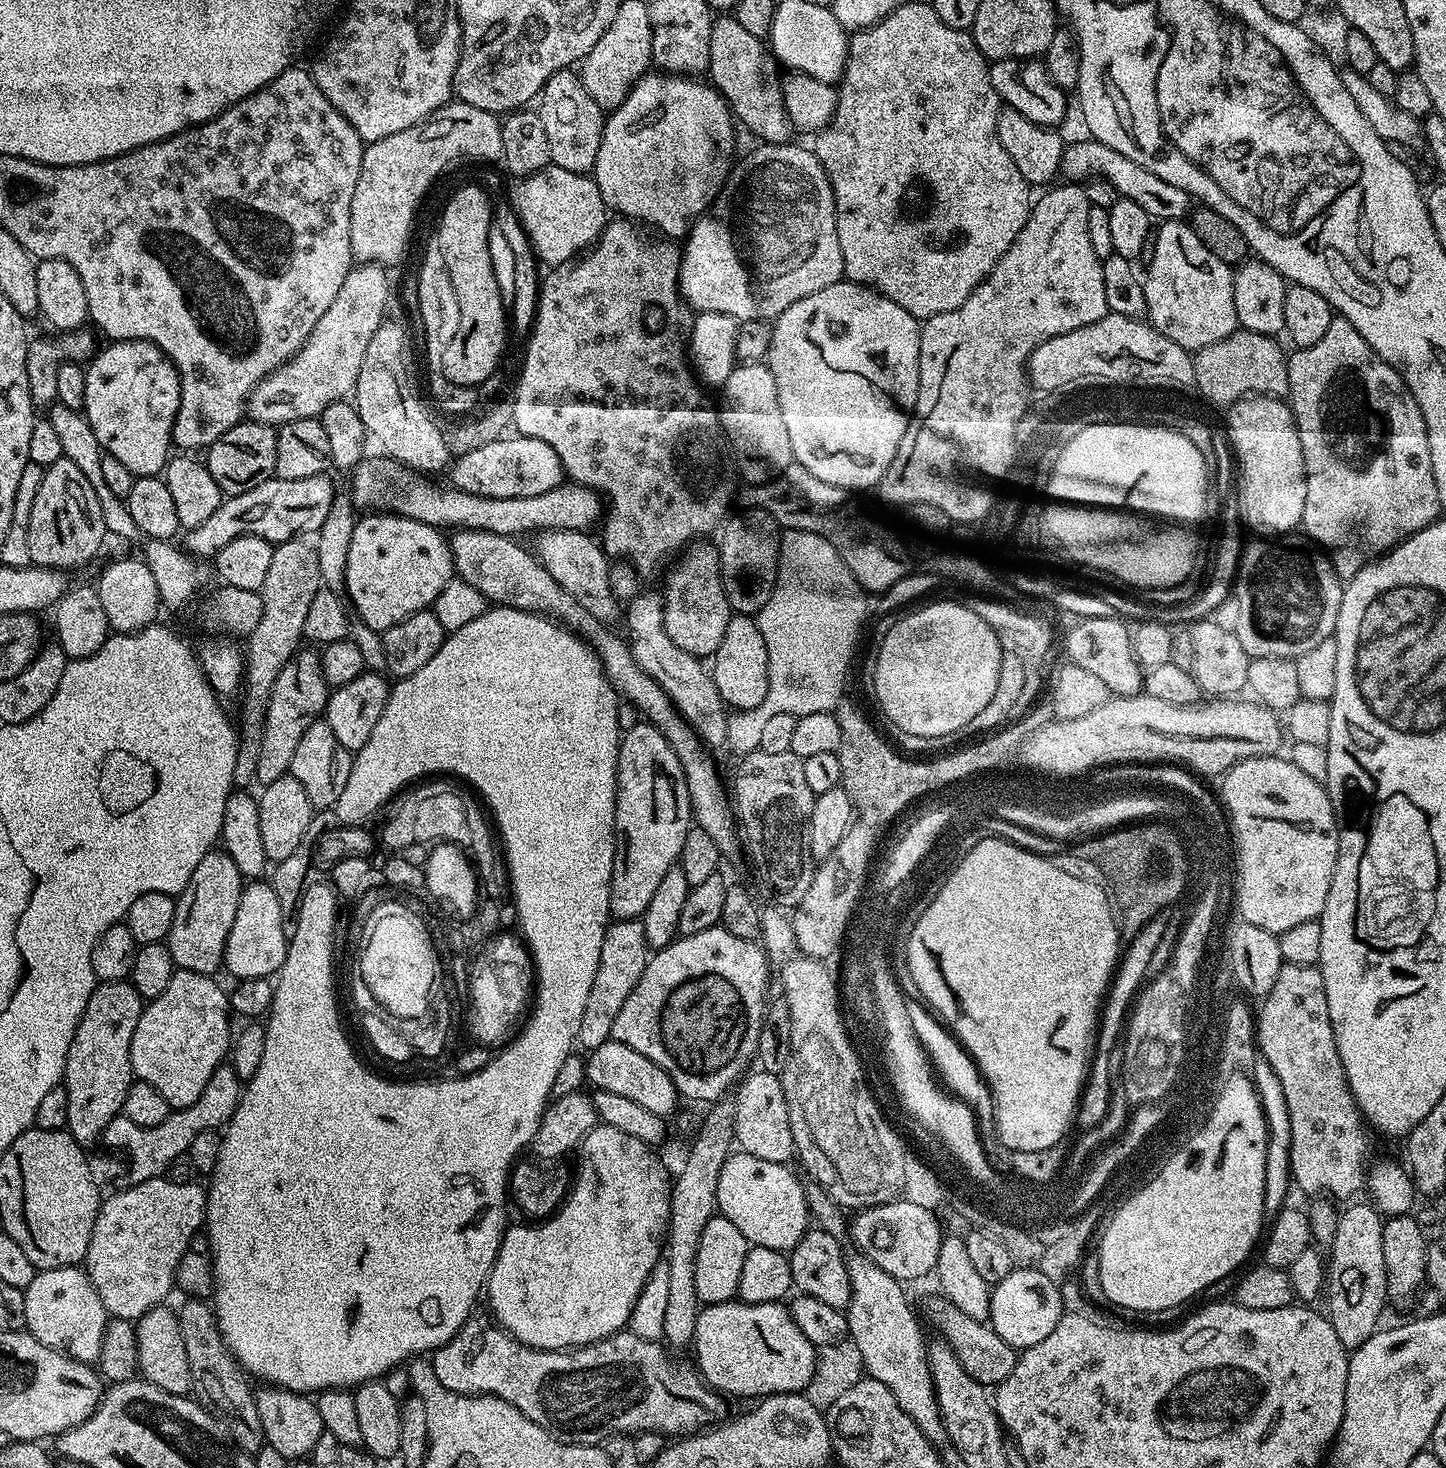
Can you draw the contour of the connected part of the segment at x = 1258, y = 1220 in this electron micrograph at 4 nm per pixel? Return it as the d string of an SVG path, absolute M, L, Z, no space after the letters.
M1251 1079L1232 1080L1232 1085L1224 1091L1224 1096L1218 1098L1215 1118L1208 1123L1208 1128L1200 1130L1199 1133L1200 1136L1194 1138L1194 1143L1185 1152L1176 1154L1168 1164L1164 1165L1162 1174L1159 1175L1155 1184L1146 1186L1143 1192L1134 1194L1130 1198L1130 1202L1126 1202L1122 1206L1120 1216L1115 1216L1114 1222L1106 1230L1106 1238L1102 1238L1099 1242L1098 1253L1100 1256L1101 1284L1104 1291L1104 1300L1107 1303L1117 1304L1120 1308L1129 1308L1132 1314L1146 1311L1160 1311L1166 1310L1167 1307L1187 1305L1186 1302L1191 1296L1198 1295L1203 1288L1208 1288L1211 1284L1218 1283L1223 1276L1230 1275L1251 1254L1252 1247L1255 1244L1257 1247L1258 1241L1262 1236L1262 1229L1266 1224L1264 1183L1266 1182L1268 1123L1264 1120L1264 1111L1260 1108L1260 1098L1254 1091Z

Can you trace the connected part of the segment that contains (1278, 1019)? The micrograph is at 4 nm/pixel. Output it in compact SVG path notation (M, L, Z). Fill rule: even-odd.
M1284 963L1274 982L1274 990L1263 997L1261 1004L1264 1005L1260 1008L1260 1017L1254 1023L1254 1040L1258 1045L1259 1055L1270 1062L1270 1070L1274 1070L1282 1086L1282 1098L1286 1098L1286 1110L1290 1114L1291 1179L1295 1187L1297 1184L1306 1195L1316 1196L1312 1198L1351 1201L1355 1197L1352 1195L1359 1188L1361 1191L1365 1187L1370 1171L1369 1129L1348 1085L1342 1058L1338 1058L1338 1046L1334 1042L1334 1030L1326 1006L1326 986L1322 982L1319 967Z

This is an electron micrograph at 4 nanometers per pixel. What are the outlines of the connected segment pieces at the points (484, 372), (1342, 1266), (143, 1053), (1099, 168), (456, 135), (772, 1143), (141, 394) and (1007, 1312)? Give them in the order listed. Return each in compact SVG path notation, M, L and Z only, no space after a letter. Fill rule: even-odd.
M472 182L465 188L458 189L449 198L448 205L440 216L440 230L434 236L442 242L447 273L450 274L461 314L458 334L450 342L447 355L444 356L444 374L457 385L482 385L483 380L491 378L492 371L499 366L500 355L504 352L506 311L494 276L493 263L490 262L487 238L494 223L494 207L488 198L489 193Z
M1371 1203L1347 1205L1345 1212L1338 1215L1338 1230L1334 1230L1334 1238L1326 1258L1326 1300L1328 1308L1326 1315L1328 1321L1334 1326L1334 1334L1338 1334L1338 1342L1349 1350L1360 1348L1364 1342L1378 1331L1380 1315L1388 1304L1388 1291L1386 1290L1386 1262L1382 1258L1382 1226L1384 1220Z
M176 968L170 983L158 998L145 1003L142 1014L138 1018L138 1026L134 1026L134 1038L130 1042L130 1062L135 1079L150 1082L162 1098L166 1098L169 1109L185 1108L198 1102L198 1094L206 1090L206 1082L210 1082L210 1074L225 1063L234 1039L234 1027L228 1021L230 1017L230 996L215 984L212 976L203 976L194 970Z
M1085 138L1076 140L1064 149L1064 157L1060 162L1060 172L1063 179L1068 182L1088 182L1093 178L1103 178L1113 184L1114 190L1120 198L1130 202L1138 202L1142 210L1152 217L1153 221L1184 220L1190 212L1190 198L1186 190L1178 190L1178 186L1170 186L1158 174L1146 170L1146 166L1138 166L1134 158L1126 158L1126 154L1118 154L1110 146L1106 146L1101 140Z
M449 102L440 108L436 115L390 134L390 138L371 141L362 154L362 166L358 174L358 186L354 186L354 198L350 202L350 246L357 261L389 266L404 252L408 235L412 232L412 219L420 199L428 192L428 187L436 180L436 175L447 164L469 156L472 160L496 160L502 157L501 121L497 113L478 110L463 102Z
M763 1070L749 1071L739 1081L735 1092L733 1130L739 1151L754 1154L754 1158L762 1158L765 1162L788 1164L796 1156L796 1143L790 1130L790 1114L786 1110L786 1094L779 1075Z
M118 340L107 346L91 357L92 365L87 365L82 413L107 455L118 458L135 477L160 476L170 459L168 448L173 447L172 427L180 405L180 375L161 348L145 340Z
M1017 1267L1002 1282L992 1288L992 1329L1010 1347L1023 1350L1030 1346L1038 1346L1042 1338L1054 1334L1054 1326L1058 1326L1060 1317L1065 1315L1064 1300L1060 1297L1061 1285L1055 1280L1046 1278L1039 1267Z

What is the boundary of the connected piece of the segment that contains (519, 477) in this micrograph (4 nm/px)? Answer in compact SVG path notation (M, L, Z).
M519 434L510 436L455 457L450 464L451 487L486 498L534 498L561 484L565 479L564 467L558 454L554 454L546 442Z

